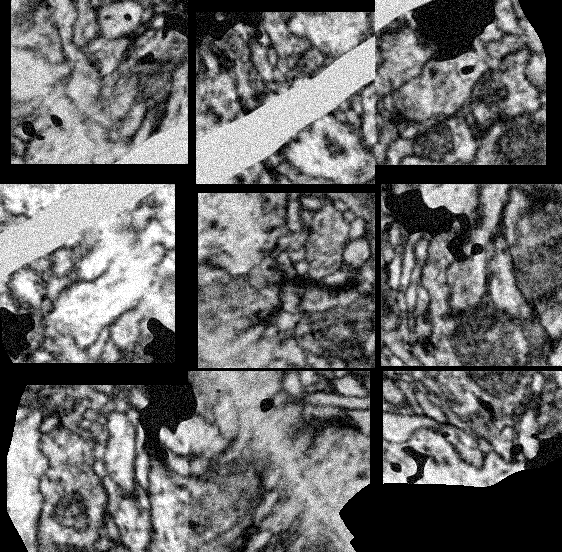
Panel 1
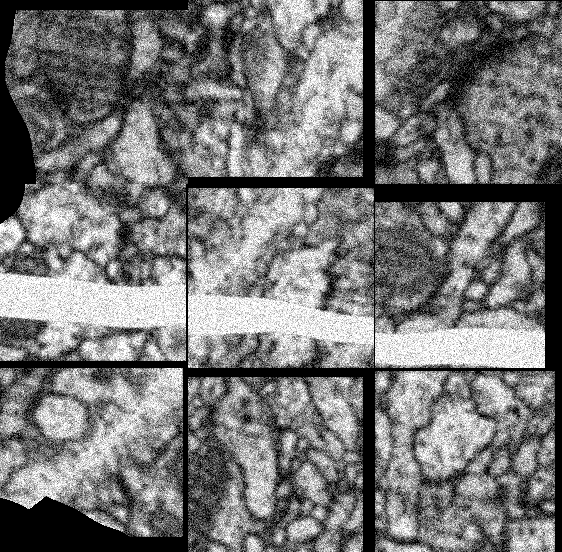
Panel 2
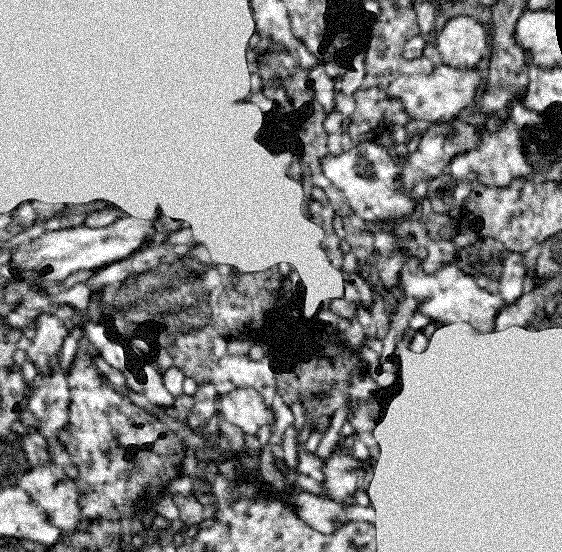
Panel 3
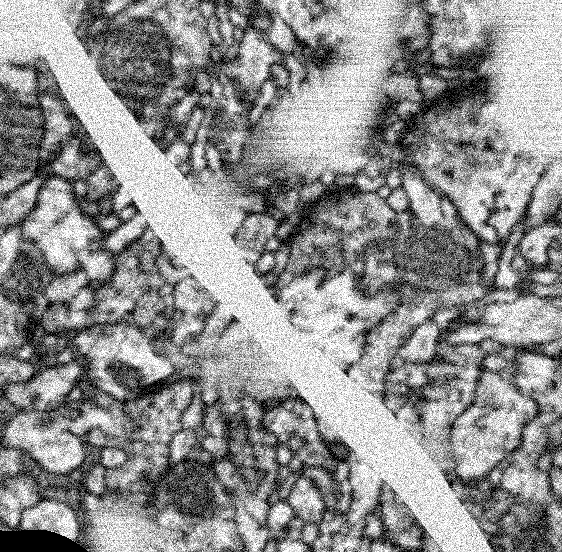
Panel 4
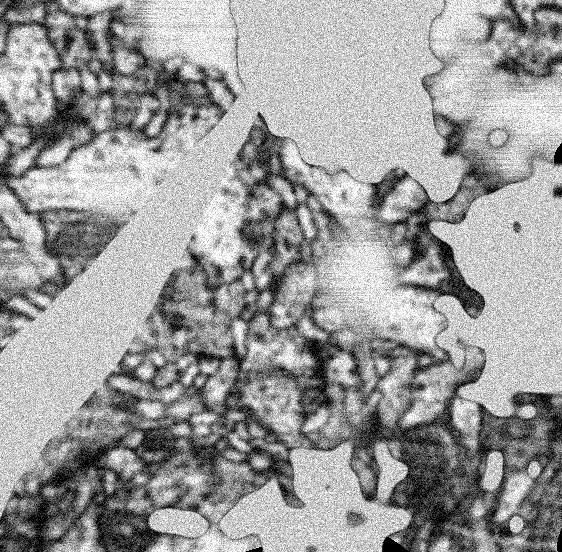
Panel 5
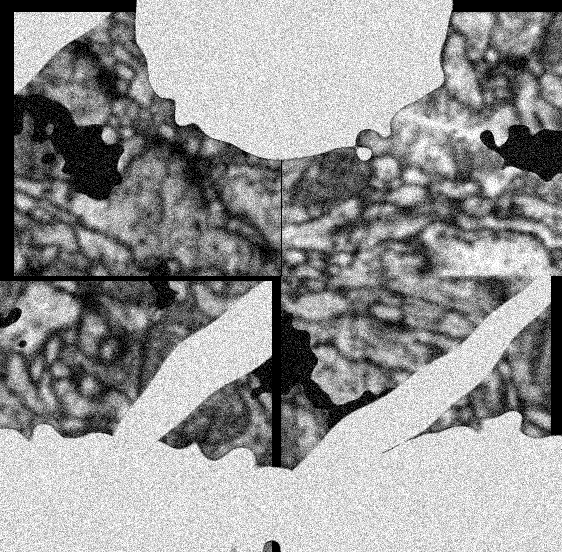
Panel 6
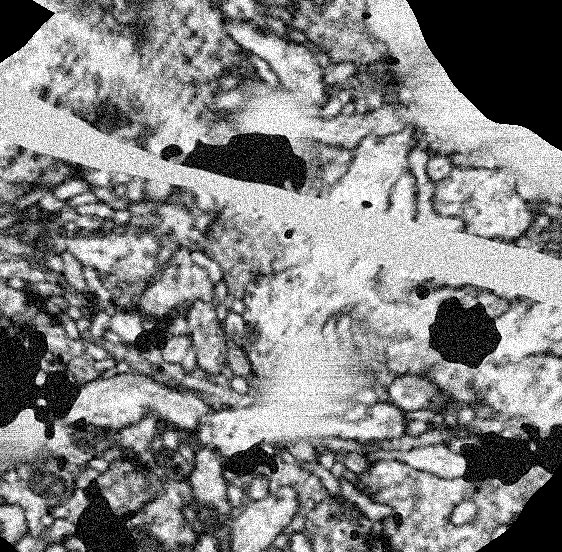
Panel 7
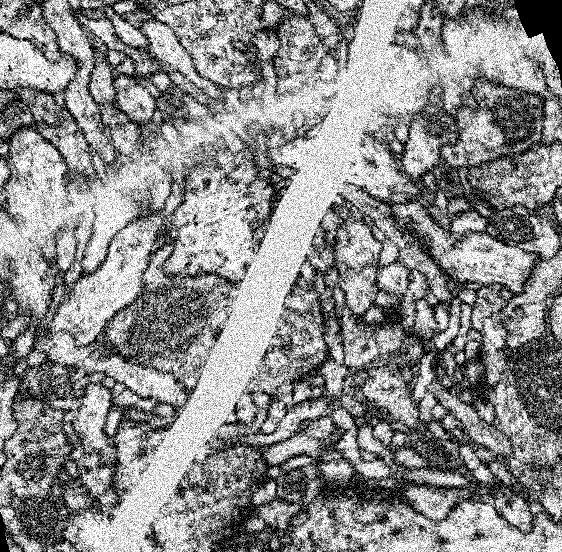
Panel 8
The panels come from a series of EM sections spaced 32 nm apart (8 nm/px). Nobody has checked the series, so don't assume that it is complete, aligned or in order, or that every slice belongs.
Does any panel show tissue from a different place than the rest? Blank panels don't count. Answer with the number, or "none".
none

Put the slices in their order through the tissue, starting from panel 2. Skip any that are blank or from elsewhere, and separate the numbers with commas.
2, 6, 4, 3, 1, 8, 7, 5

